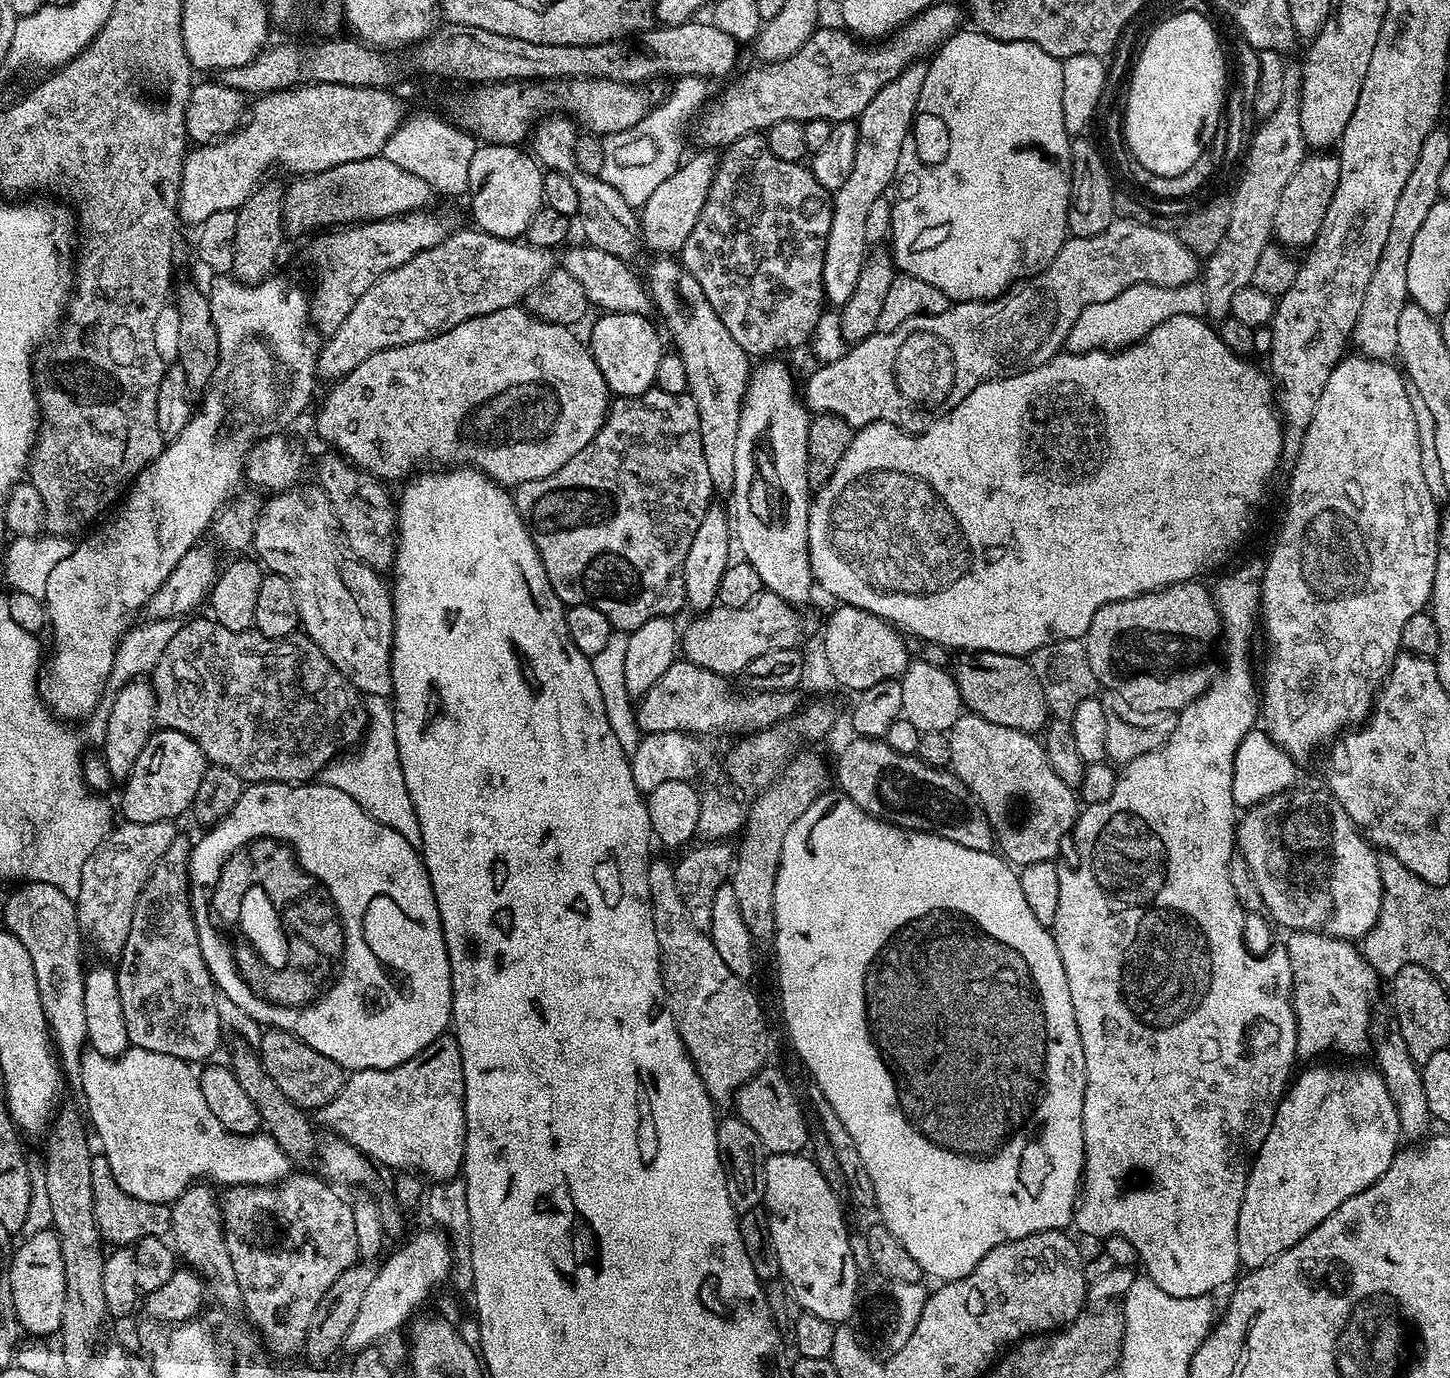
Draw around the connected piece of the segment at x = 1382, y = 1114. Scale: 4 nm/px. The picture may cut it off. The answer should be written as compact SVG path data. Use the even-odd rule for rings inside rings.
M1375 1067L1308 1068L1300 1077L1298 1076L1295 1077L1294 1083L1285 1092L1284 1097L1280 1099L1280 1105L1274 1114L1274 1122L1270 1126L1270 1134L1266 1134L1266 1142L1262 1142L1260 1153L1252 1162L1252 1173L1248 1175L1246 1182L1246 1194L1242 1198L1242 1210L1238 1214L1238 1254L1241 1265L1248 1270L1260 1268L1263 1264L1271 1262L1276 1256L1280 1256L1290 1246L1294 1246L1302 1238L1306 1238L1306 1234L1310 1234L1310 1230L1314 1230L1314 1226L1318 1226L1323 1220L1330 1218L1330 1214L1334 1214L1334 1210L1338 1210L1338 1206L1342 1206L1342 1202L1346 1202L1346 1198L1354 1198L1354 1194L1366 1190L1378 1178L1382 1178L1382 1174L1386 1174L1390 1162L1396 1157L1402 1144L1398 1110L1394 1108L1394 1098L1390 1098L1390 1090L1386 1086L1383 1076Z

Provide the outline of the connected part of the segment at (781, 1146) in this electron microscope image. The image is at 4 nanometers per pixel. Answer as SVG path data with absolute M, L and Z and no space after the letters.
M765 1066L754 1078L750 1078L740 1087L734 1101L735 1115L739 1116L762 1142L765 1153L778 1152L803 1153L810 1144L810 1125L804 1121L804 1112L800 1109L800 1100L792 1089L792 1084L776 1068Z

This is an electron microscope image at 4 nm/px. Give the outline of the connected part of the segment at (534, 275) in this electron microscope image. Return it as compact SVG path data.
M453 231L438 246L420 252L410 262L378 277L374 286L370 286L370 290L366 290L366 294L354 302L354 310L346 314L342 326L338 326L338 330L327 337L328 345L321 354L319 351L315 359L319 375L323 379L325 376L328 382L335 382L341 376L350 374L354 366L362 366L362 362L366 362L366 358L378 350L429 340L432 336L441 336L443 332L454 330L454 326L462 326L462 322L470 318L517 307L534 289L542 286L542 282L546 282L551 272L557 271L558 256L555 251L535 248L519 239L503 240L489 232L471 231Z

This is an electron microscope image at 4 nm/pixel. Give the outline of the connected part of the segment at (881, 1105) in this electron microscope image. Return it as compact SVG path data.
M828 790L828 791L825 791L825 793L824 793L824 795L823 795L823 796L820 796L820 797L819 797L819 798L818 798L818 799L816 799L816 801L815 801L815 802L814 802L814 803L813 803L813 804L812 804L812 805L811 805L811 806L810 806L810 810L806 810L806 814L802 814L802 815L801 815L801 816L799 816L799 817L798 817L798 819L796 819L796 821L795 821L795 822L794 822L794 826L790 826L790 830L786 830L786 838L785 838L785 839L784 839L784 841L783 841L783 842L782 842L782 858L781 858L781 859L780 859L780 865L779 865L779 866L778 866L778 878L777 878L777 879L776 879L776 882L775 882L775 892L774 892L774 922L775 922L775 923L776 923L776 935L775 935L775 937L774 937L774 945L775 945L775 944L776 944L776 972L777 972L777 976L776 976L776 980L777 980L777 982L778 982L778 983L780 983L780 1008L781 1008L781 1010L782 1010L782 1011L784 1011L784 1024L785 1024L785 1026L786 1026L786 1027L788 1027L788 1036L789 1036L789 1038L790 1038L790 1039L792 1039L792 1044L793 1044L793 1046L794 1046L794 1047L796 1047L796 1052L797 1052L797 1054L798 1054L798 1055L800 1055L800 1060L801 1060L801 1062L802 1062L802 1063L804 1063L804 1064L805 1064L805 1066L806 1066L806 1067L808 1067L808 1072L809 1072L809 1074L810 1074L810 1075L812 1075L812 1076L813 1076L813 1078L814 1078L814 1079L816 1079L816 1084L817 1084L817 1086L818 1086L818 1087L820 1087L820 1088L817 1088L817 1089L818 1089L818 1092L819 1092L819 1095L821 1095L821 1096L824 1096L824 1097L825 1097L825 1098L826 1098L826 1102L830 1102L830 1106L834 1106L834 1114L838 1114L838 1118L842 1118L842 1126L846 1126L846 1130L847 1130L847 1132L848 1132L848 1133L850 1133L850 1138L854 1138L854 1146L858 1146L858 1158L862 1158L862 1166L866 1166L866 1174L870 1174L870 1182L874 1182L874 1194L875 1194L875 1195L876 1195L876 1206L875 1206L875 1211L876 1211L876 1212L877 1212L877 1213L879 1213L879 1212L880 1212L880 1216L878 1216L878 1220L879 1220L879 1223L881 1223L881 1224L884 1224L884 1225L886 1225L886 1226L887 1226L887 1227L888 1227L888 1229L889 1229L889 1230L890 1230L890 1234L894 1234L894 1238L898 1238L898 1242L902 1242L902 1246L906 1246L906 1254L910 1254L910 1258L914 1258L914 1262L918 1262L918 1266L919 1266L919 1267L920 1267L920 1271L921 1271L921 1273L923 1273L923 1275L924 1275L924 1276L925 1276L925 1277L928 1277L928 1276L933 1276L933 1278L934 1278L934 1279L936 1279L936 1282L947 1282L947 1281L950 1281L950 1280L961 1280L961 1278L962 1278L962 1277L963 1277L963 1276L968 1276L968 1275L969 1275L969 1274L970 1274L970 1270L974 1270L974 1266L978 1266L978 1262L982 1262L982 1258L986 1258L986 1254L990 1254L990 1250L994 1250L994 1246L1002 1246L1002 1245L1003 1245L1003 1244L1005 1244L1005 1243L1006 1243L1006 1242L1010 1242L1010 1241L1011 1241L1011 1240L1017 1240L1017 1239L1018 1239L1018 1238L1026 1238L1026 1237L1027 1237L1027 1236L1029 1236L1029 1235L1030 1235L1030 1234L1038 1234L1038 1233L1039 1233L1039 1232L1051 1232L1051 1231L1053 1231L1053 1230L1064 1230L1064 1229L1067 1229L1067 1228L1068 1228L1068 1227L1069 1227L1069 1225L1071 1225L1071 1224L1072 1224L1072 1223L1073 1223L1073 1220L1074 1220L1074 1217L1075 1217L1075 1215L1076 1215L1076 1210L1077 1210L1077 1207L1078 1207L1078 1193L1079 1193L1079 1192L1080 1192L1080 1191L1081 1191L1081 1188L1082 1188L1082 1177L1083 1177L1083 1175L1084 1175L1084 1143L1083 1143L1083 1142L1082 1142L1082 1102L1083 1102L1083 1101L1084 1101L1084 1095L1085 1095L1085 1094L1086 1094L1086 1058L1082 1058L1082 1038L1081 1038L1081 1037L1080 1037L1080 1035L1079 1035L1079 1034L1078 1034L1078 1022L1077 1022L1077 1021L1076 1021L1076 1019L1075 1019L1075 1018L1074 1018L1074 1002L1070 1002L1070 986L1066 986L1066 970L1062 970L1062 958L1058 958L1058 946L1054 946L1054 938L1053 938L1053 937L1052 937L1052 934L1051 934L1051 931L1050 931L1050 928L1049 928L1049 925L1047 925L1047 924L1043 924L1043 923L1042 923L1042 922L1038 922L1038 918L1034 918L1034 913L1033 913L1033 912L1031 912L1031 911L1030 911L1030 905L1029 905L1029 904L1027 904L1027 903L1026 903L1026 897L1024 897L1024 895L1023 895L1023 894L1022 894L1022 886L1021 886L1021 885L1020 885L1020 877L1019 877L1019 875L1018 875L1018 872L1017 872L1017 869L1016 869L1016 868L1015 868L1015 867L1013 867L1013 865L1011 865L1011 864L1009 864L1009 863L1007 863L1007 862L1005 862L1005 861L1004 861L1004 860L1003 860L1003 859L1001 859L1001 857L1000 857L1000 856L999 856L999 855L996 855L996 854L993 854L993 853L992 853L992 852L979 852L979 851L978 851L978 850L970 850L970 849L969 849L969 848L967 848L967 847L966 847L966 846L958 846L958 842L950 842L950 838L942 838L942 837L941 837L941 836L938 836L938 835L936 835L936 833L935 833L935 832L916 832L916 831L914 831L914 830L913 830L913 829L912 829L912 828L900 828L900 827L899 827L899 826L897 826L897 825L896 825L896 824L888 824L888 823L886 823L886 822L885 822L885 820L879 820L879 819L878 819L878 817L876 817L876 816L871 816L871 815L870 815L870 814L866 814L866 810L862 810L862 806L858 806L858 805L857 805L857 804L856 804L856 803L855 803L855 802L854 802L854 801L853 801L853 800L852 800L852 799L851 799L851 798L849 798L849 797L848 797L848 796L846 796L846 795L844 795L844 793L843 793L843 792L841 792L841 791L839 791L839 790Z

